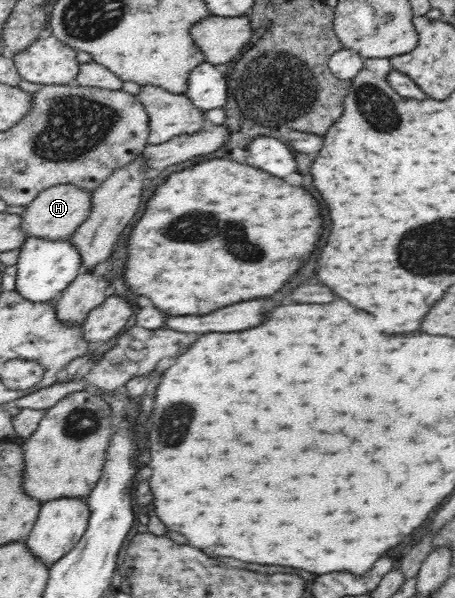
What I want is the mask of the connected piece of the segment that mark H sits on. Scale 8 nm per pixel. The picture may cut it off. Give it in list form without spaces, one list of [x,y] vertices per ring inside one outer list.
[[[74,183],[56,185],[40,192],[26,210],[21,213],[22,227],[27,237],[47,237],[58,241],[58,239],[69,239],[71,235],[82,225],[91,212],[92,189],[76,187]]]

